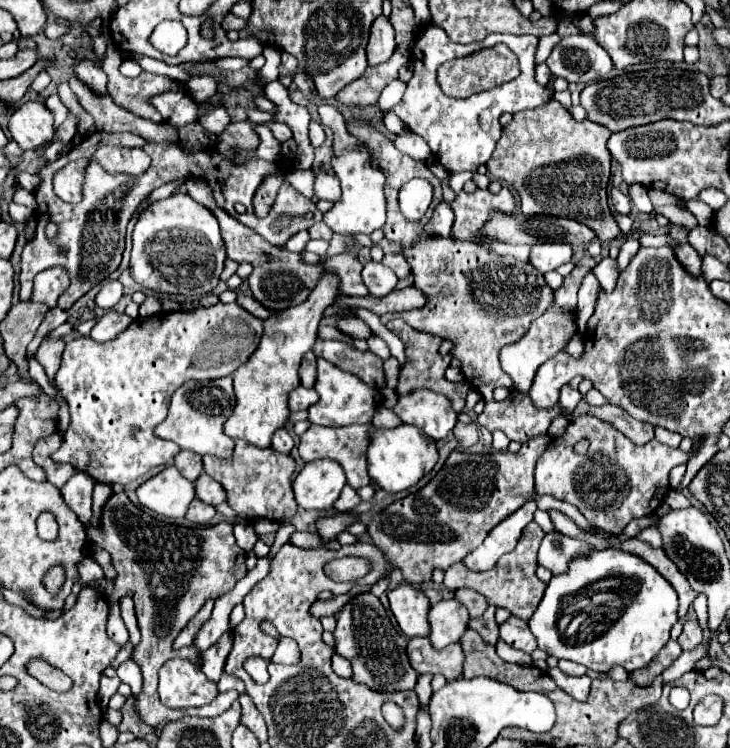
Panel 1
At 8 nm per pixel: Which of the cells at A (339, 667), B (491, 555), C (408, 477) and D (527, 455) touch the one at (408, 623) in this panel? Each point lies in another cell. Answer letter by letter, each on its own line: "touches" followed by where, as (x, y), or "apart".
A: apart
B: apart
C: apart
D: touches (409, 582)

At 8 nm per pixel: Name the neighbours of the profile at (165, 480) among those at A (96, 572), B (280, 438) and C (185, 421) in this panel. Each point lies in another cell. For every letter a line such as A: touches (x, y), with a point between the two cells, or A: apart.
A: apart
B: apart
C: apart

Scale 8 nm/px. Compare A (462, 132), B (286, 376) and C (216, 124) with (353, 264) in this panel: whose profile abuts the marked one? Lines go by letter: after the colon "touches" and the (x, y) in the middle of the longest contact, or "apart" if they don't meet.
A: apart
B: touches (334, 278)
C: apart

